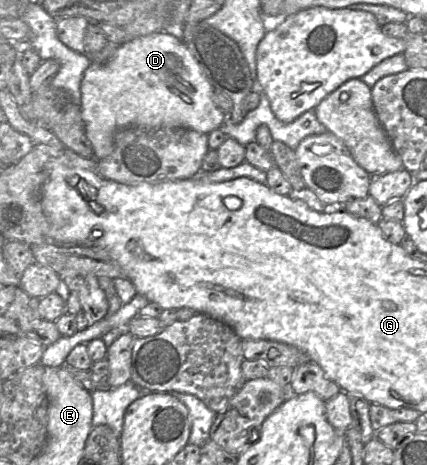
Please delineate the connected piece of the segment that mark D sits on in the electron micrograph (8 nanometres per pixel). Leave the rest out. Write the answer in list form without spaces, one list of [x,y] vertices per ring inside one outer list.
[[[161,31],[126,41],[108,61],[92,62],[83,74],[81,112],[93,157],[97,160],[108,157],[113,151],[116,133],[125,128],[185,128],[203,134],[222,128],[227,115],[214,104],[213,91],[197,60],[176,36]]]

